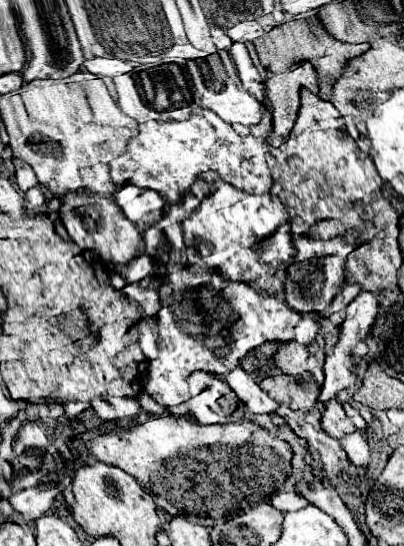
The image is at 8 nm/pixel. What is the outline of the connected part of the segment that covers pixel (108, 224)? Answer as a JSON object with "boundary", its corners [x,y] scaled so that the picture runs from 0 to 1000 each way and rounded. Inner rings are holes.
{"boundary":[[[166,352],[156,359],[146,396],[171,436],[200,458],[235,458],[260,480],[314,484],[351,462],[354,440],[339,414],[300,388],[285,366],[210,352]]]}

